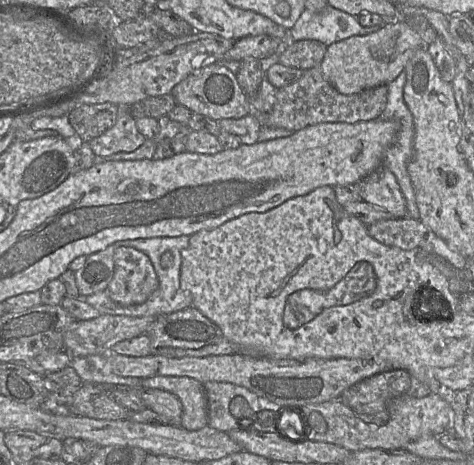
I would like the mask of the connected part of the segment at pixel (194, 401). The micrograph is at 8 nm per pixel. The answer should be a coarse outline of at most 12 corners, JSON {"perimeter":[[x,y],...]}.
{"perimeter":[[182,376],[141,379],[142,388],[176,395],[181,426],[196,431],[208,424],[203,384]]}

